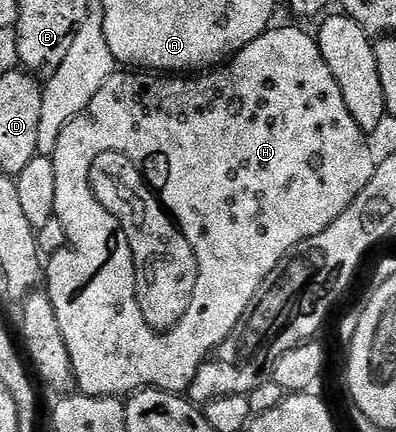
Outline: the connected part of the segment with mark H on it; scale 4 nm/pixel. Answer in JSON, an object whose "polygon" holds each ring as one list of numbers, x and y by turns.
{"polygon":[[270,27,269,31,264,32,259,38,255,38,255,42,251,42,228,62,222,63,196,78,174,78,169,74,150,74,145,70,118,70,107,78,107,82,103,82,103,90,99,90,99,94,95,94,95,98,91,98,91,106,87,106,87,110,83,110,83,114,75,117,63,130,63,134,59,134,59,146,55,146,51,159,55,166,55,219,63,222,65,246,60,248,54,256,48,257,47,284,49,280,49,285,47,285,47,291,51,298,51,306,55,306,55,318,59,318,59,330,63,330,63,342,67,342,67,354,71,354,73,379,80,391,92,396,119,396,122,398,139,392,142,388,161,388,164,392,184,393,201,363,211,355,213,349,221,344,223,338,227,338,227,334,231,334,231,330,239,322,239,318,243,318,243,314,249,308,249,303,255,298,255,294,261,283,267,278,267,274,271,274,271,270,275,270,278,262,295,245,325,230,339,214,343,214,343,210,347,210,347,206,361,193,363,186,367,186,367,182,371,182,375,159,373,160,373,152,369,149,370,137,361,129,359,122,355,122,355,118,351,118,351,110,347,110,347,102,343,102,343,90,339,90,339,82,335,82,335,74,331,74,327,62,323,62,323,54,317,45,316,35,309,33,308,36,301,28,277,27]]}

